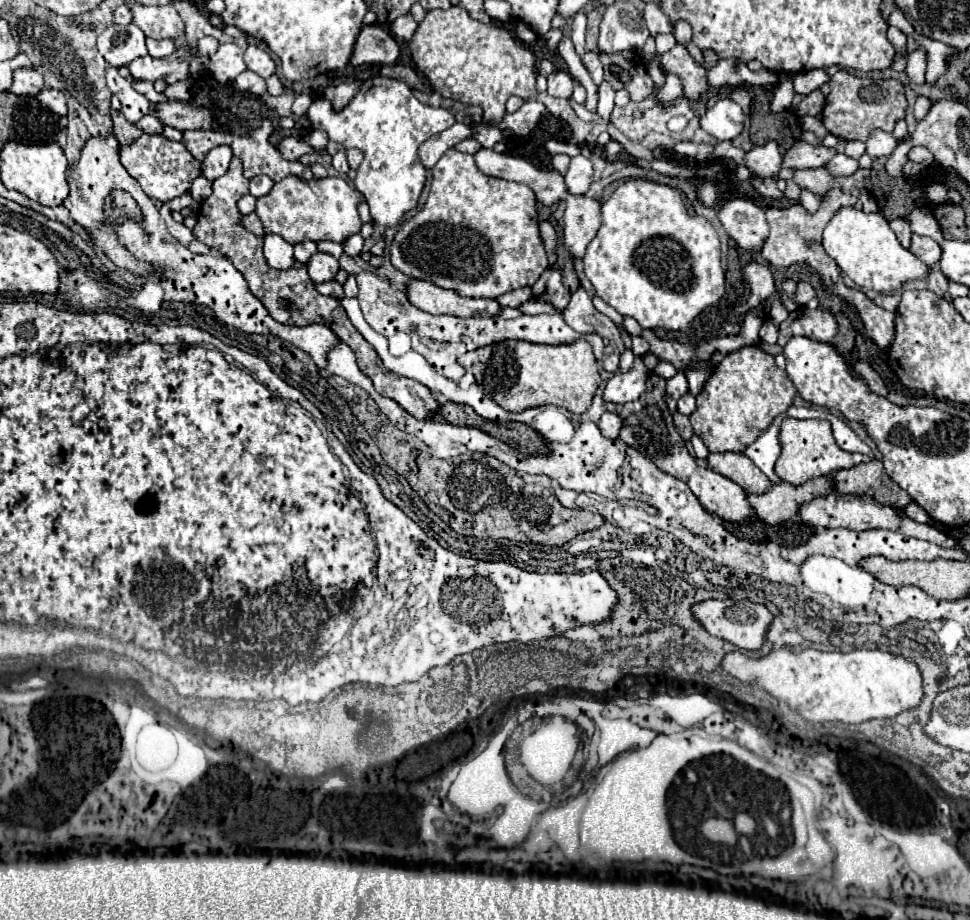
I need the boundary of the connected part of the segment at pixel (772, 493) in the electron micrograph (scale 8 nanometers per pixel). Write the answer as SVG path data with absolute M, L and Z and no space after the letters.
M820 476L800 486L788 482L772 484L772 488L764 494L748 494L748 502L756 510L756 516L760 520L764 520L766 524L780 524L784 520L796 520L800 504L830 492L832 492L832 478Z

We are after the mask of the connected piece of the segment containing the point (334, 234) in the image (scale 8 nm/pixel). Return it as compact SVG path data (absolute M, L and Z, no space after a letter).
M286 176L274 184L268 196L258 198L256 214L262 220L266 234L278 234L290 244L304 240L344 242L362 228L360 216L356 212L358 202L358 192L340 176L322 180L314 178L310 182L296 176Z

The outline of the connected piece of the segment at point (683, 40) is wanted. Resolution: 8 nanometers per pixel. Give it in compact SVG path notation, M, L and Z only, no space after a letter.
M678 22L678 24L674 26L674 36L676 36L676 40L678 40L682 46L688 46L688 42L692 40L692 28L690 28L690 24L688 24L688 22Z

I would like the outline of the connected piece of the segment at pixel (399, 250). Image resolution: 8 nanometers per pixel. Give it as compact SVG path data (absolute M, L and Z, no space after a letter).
M450 148L438 160L432 168L432 178L434 182L424 208L400 226L390 244L392 264L410 278L428 280L440 288L448 288L470 298L496 298L510 290L536 284L548 268L548 258L538 230L534 192L526 184L482 174L476 168L474 156L462 154L456 148Z

